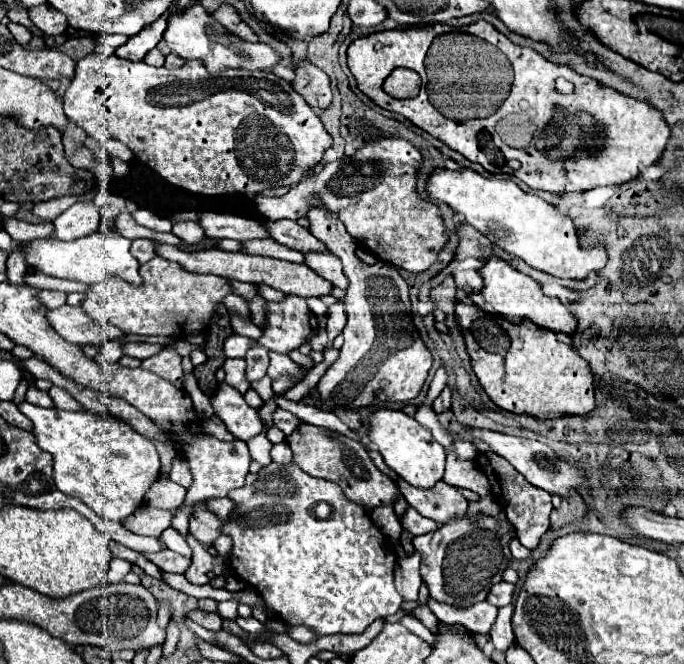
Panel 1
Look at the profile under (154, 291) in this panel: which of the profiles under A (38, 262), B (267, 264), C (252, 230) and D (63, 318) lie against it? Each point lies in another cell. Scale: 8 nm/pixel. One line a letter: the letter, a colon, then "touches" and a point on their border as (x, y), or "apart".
A: touches (121, 280)
B: touches (189, 270)
C: apart
D: touches (102, 321)

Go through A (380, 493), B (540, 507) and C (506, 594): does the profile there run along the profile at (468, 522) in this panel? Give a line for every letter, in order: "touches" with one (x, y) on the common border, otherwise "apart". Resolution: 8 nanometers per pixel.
A: apart
B: touches (514, 526)
C: touches (492, 587)

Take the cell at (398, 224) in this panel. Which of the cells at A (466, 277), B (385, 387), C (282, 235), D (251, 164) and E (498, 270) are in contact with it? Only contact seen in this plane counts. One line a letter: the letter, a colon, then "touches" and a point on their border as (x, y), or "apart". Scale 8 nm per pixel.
A: apart
B: touches (338, 218)
C: touches (280, 219)
D: touches (301, 180)
E: apart

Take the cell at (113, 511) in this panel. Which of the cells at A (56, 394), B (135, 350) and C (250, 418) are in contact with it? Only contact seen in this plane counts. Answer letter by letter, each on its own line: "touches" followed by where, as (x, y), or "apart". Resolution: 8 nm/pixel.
A: touches (69, 410)
B: apart
C: apart

